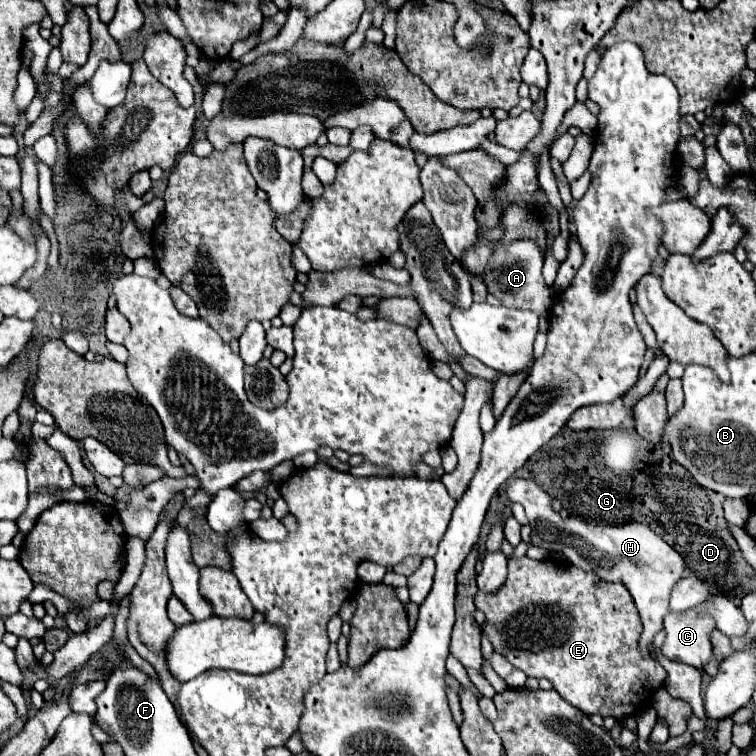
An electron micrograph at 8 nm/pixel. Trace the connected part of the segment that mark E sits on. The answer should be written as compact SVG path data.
M529 557L511 559L503 587L495 593L479 591L475 595L475 607L487 617L481 631L489 637L497 653L505 655L509 663L525 671L527 677L549 679L565 701L587 715L597 713L619 721L635 715L649 701L649 695L663 685L667 675L655 659L643 659L637 649L643 625L629 591L621 583L607 583L595 573L585 573L573 565L549 559L535 561Z

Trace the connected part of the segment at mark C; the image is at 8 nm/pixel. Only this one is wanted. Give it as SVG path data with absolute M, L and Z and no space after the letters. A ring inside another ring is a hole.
M701 605L689 613L669 613L665 617L665 641L661 653L671 661L681 661L701 669L711 657L709 633L715 629L713 619Z

